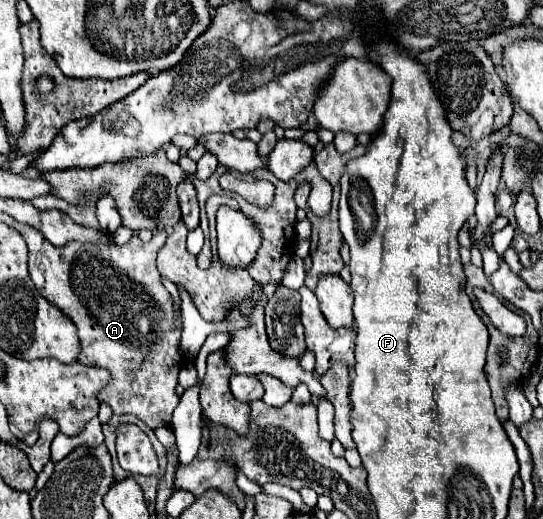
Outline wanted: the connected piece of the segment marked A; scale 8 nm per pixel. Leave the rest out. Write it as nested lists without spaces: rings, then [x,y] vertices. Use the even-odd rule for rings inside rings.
[[[154,230],[150,242],[142,242],[140,238],[136,238],[136,248],[124,248],[116,244],[100,246],[100,244],[70,242],[64,248],[50,246],[52,250],[46,248],[40,250],[36,262],[44,266],[28,264],[30,278],[42,292],[42,296],[54,306],[58,306],[76,324],[80,338],[78,362],[86,366],[106,368],[110,372],[110,382],[106,390],[100,390],[98,394],[100,402],[110,404],[116,414],[138,416],[150,428],[170,424],[172,412],[178,406],[178,396],[174,392],[176,376],[180,366],[184,364],[184,356],[178,348],[180,328],[174,330],[172,296],[164,288],[160,272],[156,268],[156,254],[164,246],[164,242],[166,242],[164,230]]]

